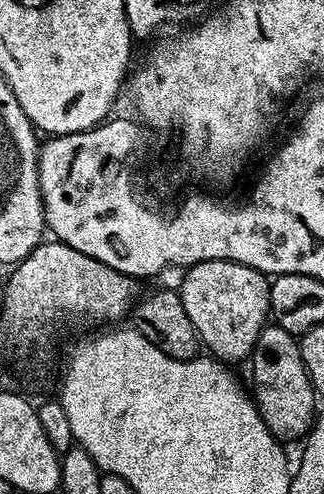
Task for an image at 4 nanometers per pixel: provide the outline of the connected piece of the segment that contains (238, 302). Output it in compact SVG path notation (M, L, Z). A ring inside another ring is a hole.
M228 259L201 261L182 272L183 284L177 287L181 305L197 329L199 342L207 347L214 358L227 365L248 358L257 345L257 337L264 334L263 326L269 323L271 313L271 279L249 265L234 263Z

